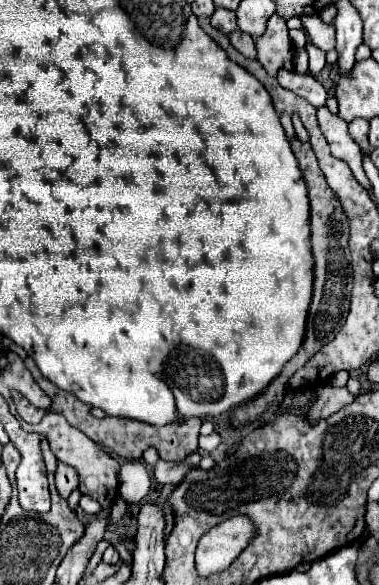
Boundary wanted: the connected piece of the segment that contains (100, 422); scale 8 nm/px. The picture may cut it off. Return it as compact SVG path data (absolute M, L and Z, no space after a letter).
M28 357L26 361L26 367L28 371L32 373L34 381L40 385L40 389L44 393L48 393L48 397L52 399L52 405L50 405L50 411L56 411L60 415L66 417L66 421L80 429L84 435L88 435L92 441L96 441L98 445L114 451L118 457L122 459L128 459L128 461L134 461L134 459L140 459L142 453L148 449L148 447L156 447L158 449L158 455L160 459L164 461L182 461L186 459L190 453L194 453L198 449L198 435L200 435L200 425L202 425L202 419L198 417L190 417L186 419L182 425L166 425L166 427L152 427L148 423L140 423L140 421L132 421L132 419L120 419L120 417L104 417L104 419L96 419L90 415L90 405L86 403L80 403L72 393L68 391L62 391L58 389L56 385L52 385L48 379L42 377L42 373L38 371L36 363Z

